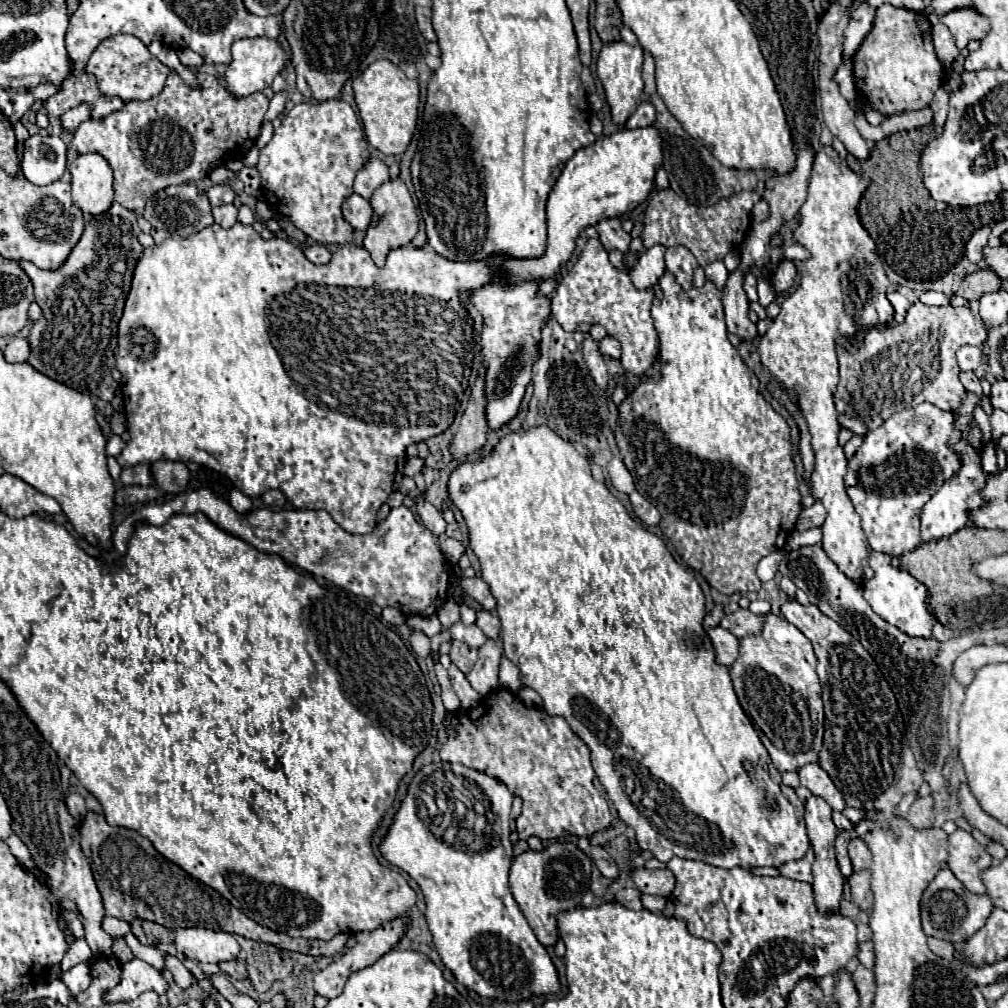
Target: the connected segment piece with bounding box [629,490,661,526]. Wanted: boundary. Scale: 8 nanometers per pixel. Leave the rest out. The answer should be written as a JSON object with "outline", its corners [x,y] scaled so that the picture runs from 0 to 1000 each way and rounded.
{"outline":[[[632,486],[626,488],[624,494],[626,494],[626,502],[628,502],[630,512],[632,512],[638,520],[642,520],[642,522],[652,522],[652,520],[654,520],[656,512],[654,512],[652,504],[650,504],[646,498],[642,498]]]}

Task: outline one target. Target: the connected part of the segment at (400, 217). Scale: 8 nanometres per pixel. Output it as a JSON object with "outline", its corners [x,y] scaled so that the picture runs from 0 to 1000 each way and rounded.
{"outline":[[[398,177],[394,179],[386,179],[382,183],[378,183],[372,190],[370,190],[370,196],[368,196],[368,204],[372,208],[372,214],[370,214],[370,222],[366,224],[364,232],[362,232],[362,238],[360,238],[360,246],[368,252],[370,260],[380,266],[382,264],[382,256],[384,252],[390,248],[390,246],[398,246],[398,244],[404,244],[412,232],[414,232],[414,226],[416,226],[416,214],[414,214],[414,206],[408,198],[408,192],[404,188],[404,185],[400,183]]]}

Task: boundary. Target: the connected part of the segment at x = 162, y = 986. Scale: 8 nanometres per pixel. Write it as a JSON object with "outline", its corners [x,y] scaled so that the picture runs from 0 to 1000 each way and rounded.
{"outline":[[[132,950],[130,954],[122,956],[122,970],[120,974],[106,984],[106,994],[128,994],[134,992],[138,986],[154,982],[156,986],[162,986],[168,982],[168,976],[156,960],[150,956]]]}

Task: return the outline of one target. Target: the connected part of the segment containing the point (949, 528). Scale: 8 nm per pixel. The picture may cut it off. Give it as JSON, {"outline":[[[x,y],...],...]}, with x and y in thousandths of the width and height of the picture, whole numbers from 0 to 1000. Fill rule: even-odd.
{"outline":[[[953,437],[951,440],[947,440],[945,446],[955,450],[953,464],[916,502],[916,508],[914,508],[914,534],[916,534],[916,538],[924,538],[924,536],[932,536],[932,534],[941,534],[945,528],[949,528],[951,524],[955,524],[955,522],[961,520],[959,506],[965,506],[965,504],[971,504],[971,502],[977,500],[975,494],[971,492],[971,486],[975,484],[975,480],[979,476],[977,470],[975,470],[975,466],[973,466],[973,448],[967,446],[967,444],[963,444],[959,440],[959,437]]]}

